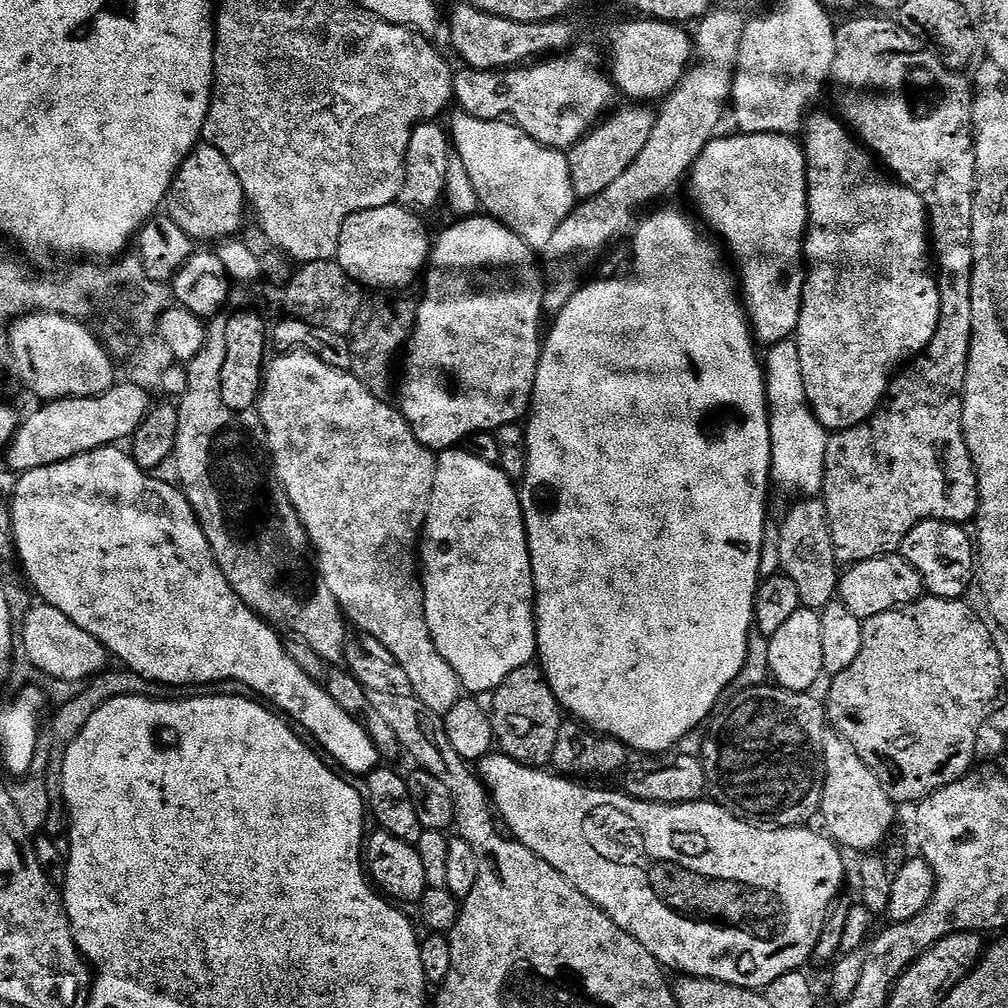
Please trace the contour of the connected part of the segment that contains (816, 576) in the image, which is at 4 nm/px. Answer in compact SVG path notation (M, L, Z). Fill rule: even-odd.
M808 498L785 518L778 529L780 538L780 566L783 575L798 586L801 605L822 610L837 599L842 575L841 565L834 554L834 542L828 525L828 511L823 499Z

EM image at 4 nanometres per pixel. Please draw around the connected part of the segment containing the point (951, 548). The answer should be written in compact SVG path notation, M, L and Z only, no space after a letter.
M923 520L918 526L914 526L914 530L910 530L910 534L906 534L899 550L899 555L908 560L910 566L914 566L914 570L918 570L918 574L924 580L925 589L931 595L943 600L958 600L967 597L968 589L974 584L974 573L978 568L978 552L974 547L973 537L971 540L964 531L961 525L949 524L947 520Z

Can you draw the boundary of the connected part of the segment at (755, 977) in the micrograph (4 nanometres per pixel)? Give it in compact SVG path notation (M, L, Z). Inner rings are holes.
M489 754L478 762L478 775L484 787L490 793L491 803L498 816L506 820L513 830L513 838L523 848L538 854L542 862L554 866L558 874L565 876L586 899L594 902L605 912L626 934L630 934L665 969L677 968L677 973L686 976L701 976L707 980L717 980L723 984L733 984L739 988L755 988L766 990L774 978L782 978L782 974L794 972L805 967L804 963L812 960L812 951L822 934L822 926L829 912L837 903L836 895L844 884L844 860L841 849L827 835L819 836L811 832L811 827L777 828L775 826L757 826L747 820L729 814L725 808L715 802L698 804L651 804L645 800L636 800L623 791L603 792L600 788L587 788L587 783L577 782L553 774L548 770L527 768L514 758L503 754Z

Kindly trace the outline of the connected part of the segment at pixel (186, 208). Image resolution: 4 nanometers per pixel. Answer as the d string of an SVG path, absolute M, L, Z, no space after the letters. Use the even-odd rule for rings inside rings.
M211 146L197 147L186 157L172 180L166 201L167 215L172 216L182 230L186 230L193 242L223 242L239 237L240 227L244 224L244 208L246 212L244 191L242 182L238 182L238 174L230 170L230 162L222 158L220 151Z

